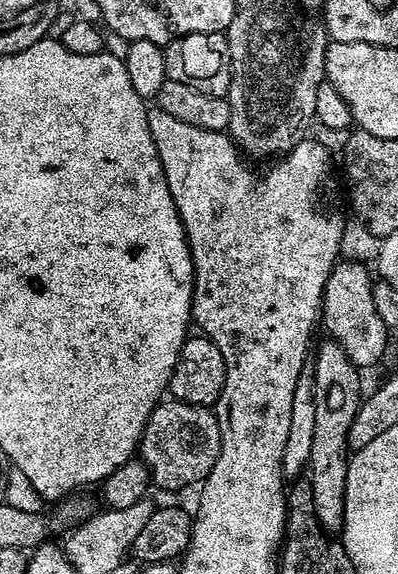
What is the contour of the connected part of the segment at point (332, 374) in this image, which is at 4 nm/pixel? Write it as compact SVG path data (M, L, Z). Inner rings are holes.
M329 338L320 349L315 349L312 397L316 399L314 414L314 442L310 446L307 467L312 468L312 512L325 533L339 533L344 526L344 491L348 474L348 431L356 411L360 409L360 376L357 365L335 339Z

